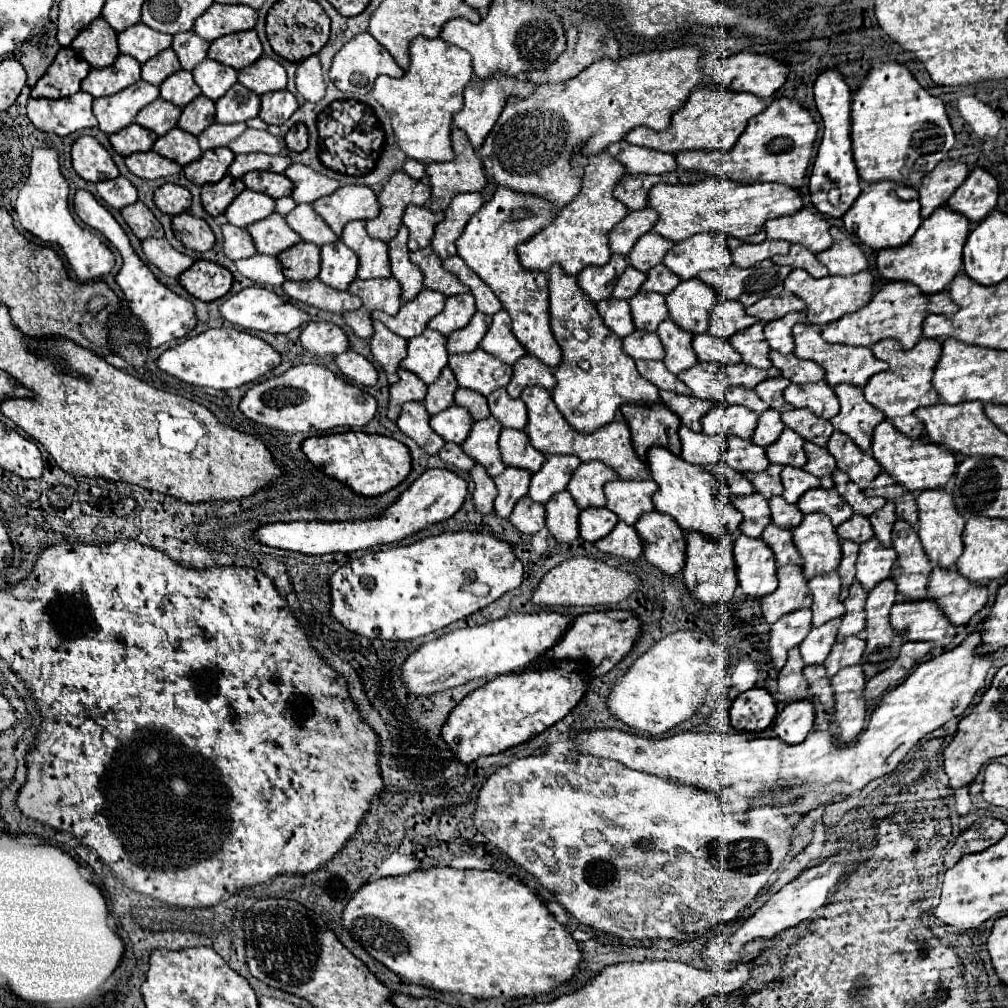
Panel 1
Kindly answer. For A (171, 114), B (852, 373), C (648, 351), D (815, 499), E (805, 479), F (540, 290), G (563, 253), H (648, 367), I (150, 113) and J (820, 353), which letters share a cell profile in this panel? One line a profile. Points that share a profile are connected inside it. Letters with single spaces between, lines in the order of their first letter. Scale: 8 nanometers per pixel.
A I
B J
C
D
E
F
G
H

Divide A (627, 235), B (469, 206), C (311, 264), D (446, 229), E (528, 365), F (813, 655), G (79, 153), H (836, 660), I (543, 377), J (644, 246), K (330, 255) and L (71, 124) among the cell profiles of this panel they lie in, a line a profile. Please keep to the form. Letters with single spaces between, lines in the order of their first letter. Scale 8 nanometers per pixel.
A
B D
C
E I
F
G
H
J
K
L

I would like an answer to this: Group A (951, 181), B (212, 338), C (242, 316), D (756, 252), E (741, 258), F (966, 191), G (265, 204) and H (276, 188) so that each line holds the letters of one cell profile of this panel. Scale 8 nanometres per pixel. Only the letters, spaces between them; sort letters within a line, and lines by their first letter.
A
B
C
D E
F
G
H

